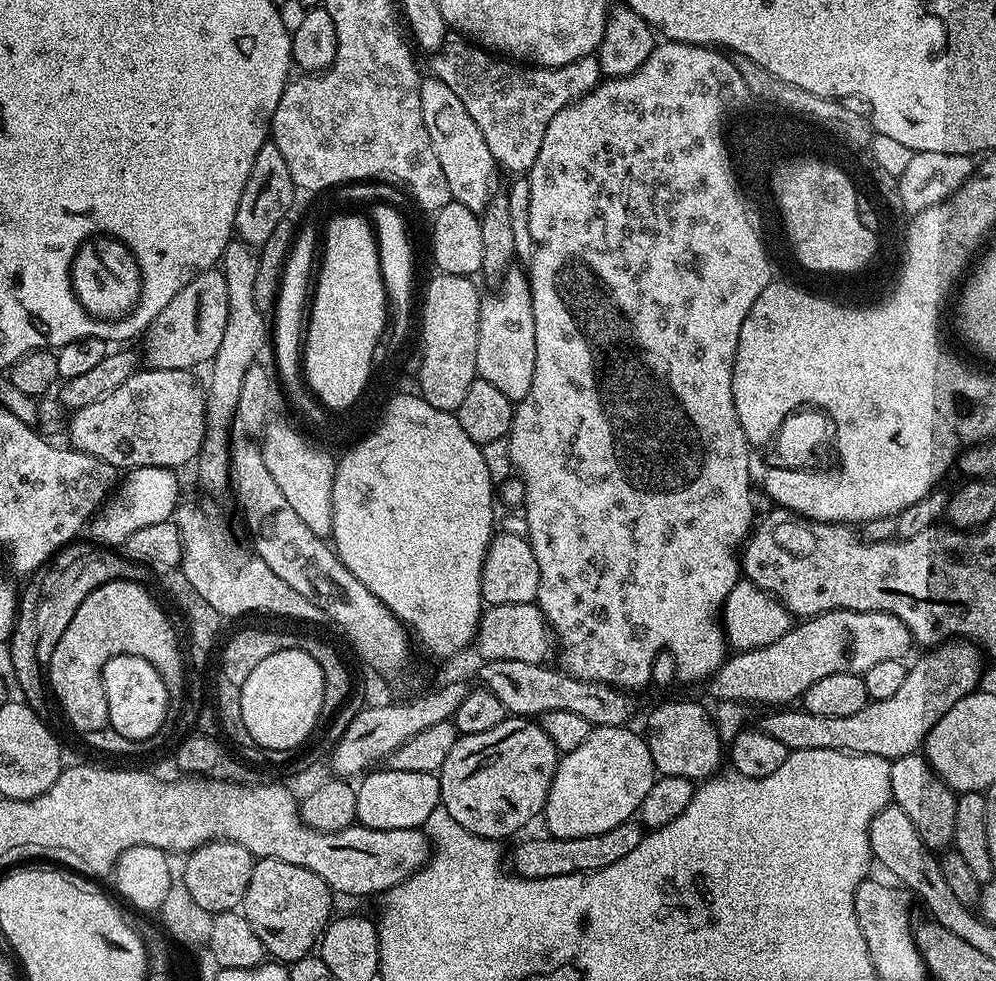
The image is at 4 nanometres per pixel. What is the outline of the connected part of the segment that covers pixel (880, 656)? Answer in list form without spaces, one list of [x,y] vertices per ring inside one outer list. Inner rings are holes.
[[[839,608],[833,612],[823,612],[821,616],[813,616],[805,619],[803,622],[797,623],[789,632],[782,634],[782,638],[778,638],[778,642],[770,642],[770,646],[765,648],[748,648],[737,651],[736,656],[729,655],[716,673],[714,673],[707,681],[706,687],[710,695],[716,699],[716,702],[749,702],[753,700],[756,704],[772,704],[768,706],[788,706],[793,702],[799,701],[803,697],[804,691],[810,686],[814,686],[814,682],[818,682],[818,678],[826,678],[826,674],[834,674],[841,672],[842,674],[854,674],[855,676],[863,676],[866,670],[870,670],[870,666],[875,666],[877,662],[890,662],[891,660],[904,660],[907,652],[914,648],[914,641],[910,630],[906,630],[906,622],[902,622],[902,618],[894,618],[894,614],[886,614],[878,610],[846,610]]]

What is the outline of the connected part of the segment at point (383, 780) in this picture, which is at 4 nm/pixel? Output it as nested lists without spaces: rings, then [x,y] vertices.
[[[384,766],[369,771],[360,782],[356,788],[356,818],[359,823],[374,830],[423,829],[427,825],[427,818],[441,805],[440,777],[435,772],[414,774],[410,770],[390,770]]]

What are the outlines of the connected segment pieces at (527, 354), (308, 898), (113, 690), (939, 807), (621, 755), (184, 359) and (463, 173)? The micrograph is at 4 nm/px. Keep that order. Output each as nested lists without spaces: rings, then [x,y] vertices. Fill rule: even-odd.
[[[513,266],[505,273],[493,296],[485,295],[480,301],[478,318],[478,354],[476,375],[490,382],[500,393],[513,402],[526,398],[530,382],[534,382],[534,306],[530,276],[523,267]]]
[[[260,858],[252,865],[242,914],[250,922],[254,934],[258,934],[265,953],[273,961],[295,962],[317,947],[333,915],[332,899],[332,889],[322,882],[322,878],[318,878],[318,874],[314,874],[314,870],[306,870],[290,862]]]
[[[115,656],[106,662],[108,704],[112,704],[112,717],[107,727],[132,740],[149,740],[160,732],[164,719],[170,713],[168,687],[158,670],[142,656]]]
[[[913,754],[891,761],[888,765],[888,786],[891,799],[906,810],[910,822],[914,822],[914,830],[918,830],[928,848],[944,850],[952,844],[957,793],[936,775],[923,755]]]
[[[628,726],[593,727],[578,750],[565,752],[557,759],[556,773],[542,813],[542,821],[548,827],[545,828],[547,835],[554,838],[587,838],[590,834],[606,834],[606,830],[629,823],[639,813],[642,798],[650,794],[650,786],[654,786],[658,775],[645,737],[639,731],[631,732],[630,729]]]
[[[209,270],[198,274],[166,306],[162,306],[162,314],[150,322],[150,326],[142,333],[144,340],[144,352],[142,360],[147,367],[157,368],[158,370],[196,370],[199,364],[207,365],[212,361],[221,343],[222,333],[226,327],[227,316],[227,294],[226,280],[220,270]]]
[[[435,78],[421,79],[420,97],[422,122],[426,126],[426,134],[430,134],[430,146],[434,146],[438,166],[442,166],[442,174],[446,174],[446,186],[450,186],[453,201],[466,206],[466,210],[471,212],[483,212],[494,193],[492,183],[496,180],[498,165],[490,154],[490,146],[486,146],[482,130],[478,130],[478,122],[470,118],[470,110],[462,106],[462,98],[458,98],[446,82]]]

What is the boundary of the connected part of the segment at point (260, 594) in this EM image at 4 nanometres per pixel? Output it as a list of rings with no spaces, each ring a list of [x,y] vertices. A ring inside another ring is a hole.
[[[181,503],[174,513],[174,522],[182,538],[179,569],[220,617],[244,616],[247,612],[269,612],[272,616],[293,616],[296,620],[318,616],[314,602],[286,586],[260,556],[250,554],[247,547],[240,548],[227,520],[214,505]]]

